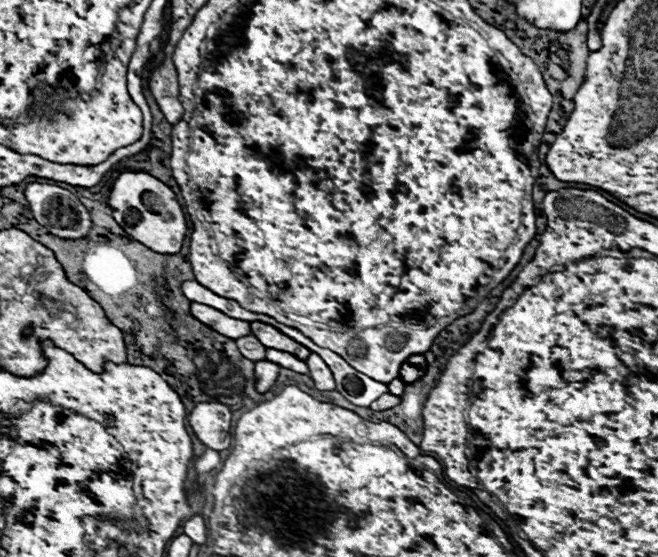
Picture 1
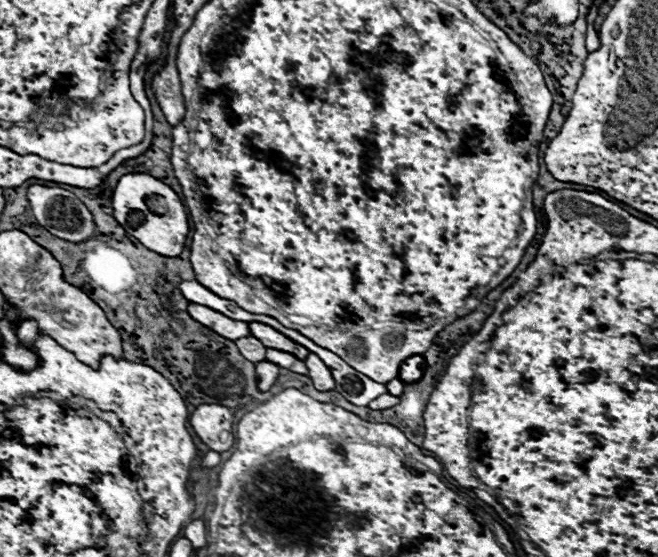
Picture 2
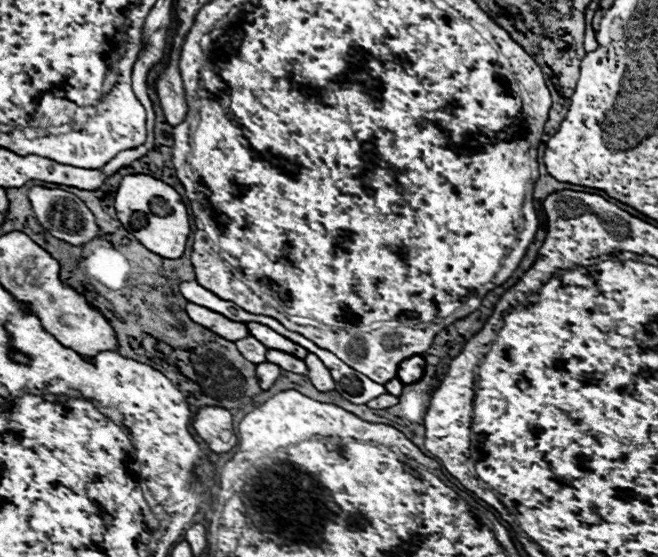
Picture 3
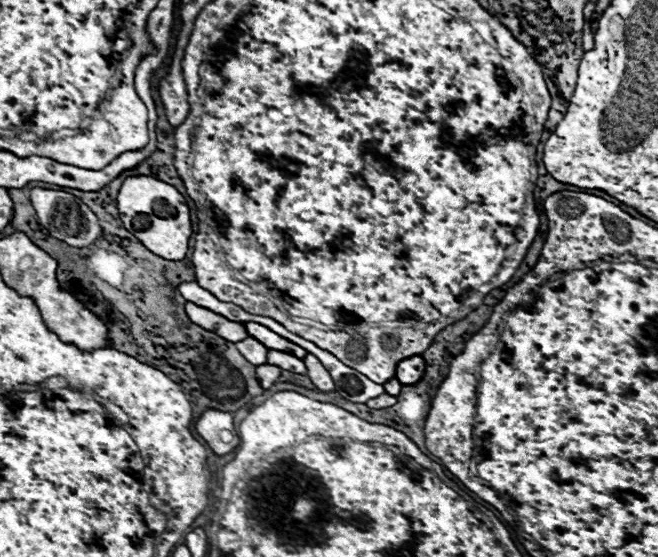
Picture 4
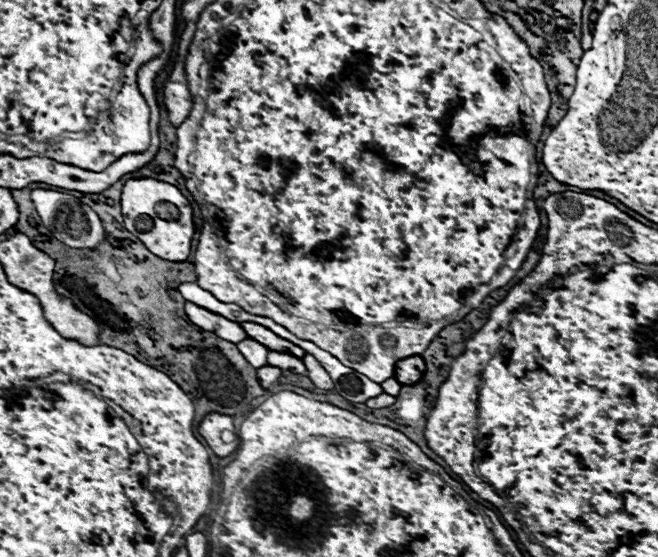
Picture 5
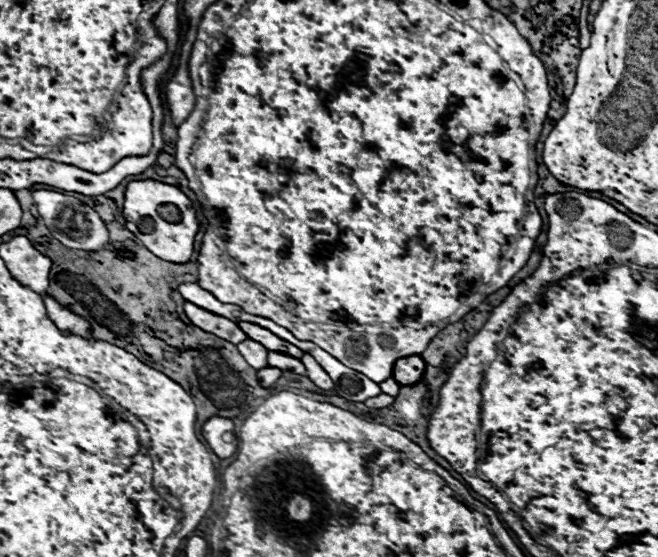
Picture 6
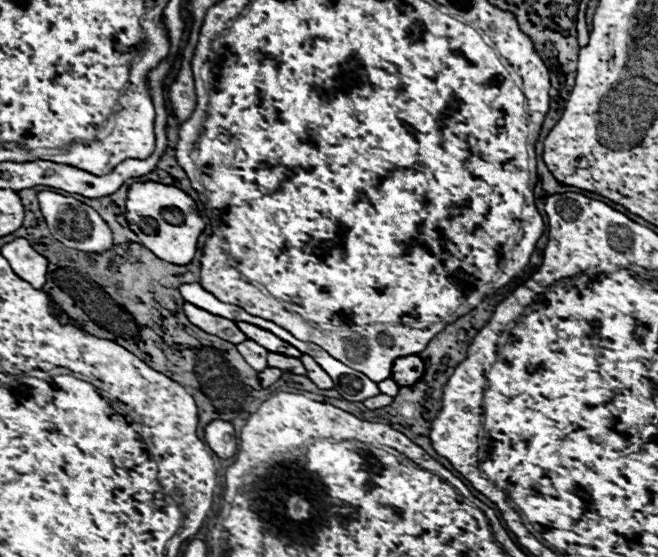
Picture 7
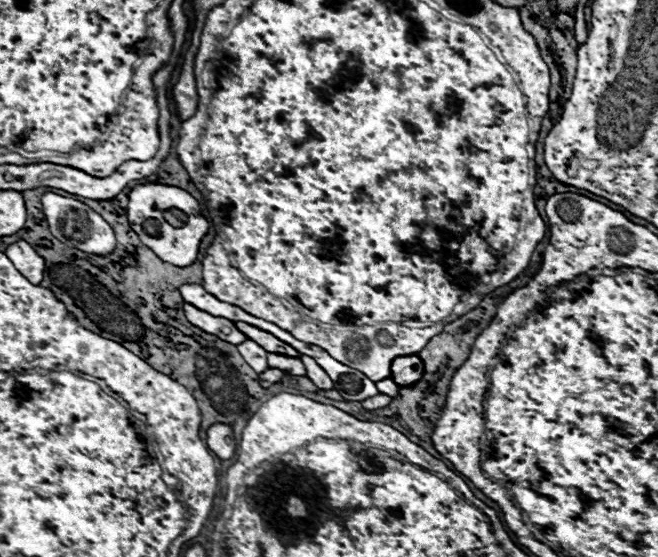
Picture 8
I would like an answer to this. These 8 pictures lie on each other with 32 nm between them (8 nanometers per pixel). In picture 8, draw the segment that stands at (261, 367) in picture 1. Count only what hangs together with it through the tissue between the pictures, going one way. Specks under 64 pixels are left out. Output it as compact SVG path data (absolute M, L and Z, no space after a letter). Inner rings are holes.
M268 368L268 370L264 370L264 372L260 374L260 384L262 384L264 388L268 388L268 386L276 384L282 376L284 376L282 370L278 370L278 368Z

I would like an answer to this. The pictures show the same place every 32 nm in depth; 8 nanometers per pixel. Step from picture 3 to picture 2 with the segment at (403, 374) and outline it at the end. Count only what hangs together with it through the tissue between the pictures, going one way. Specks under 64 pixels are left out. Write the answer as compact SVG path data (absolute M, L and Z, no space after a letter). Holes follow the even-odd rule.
M416 354L416 358L408 358L408 362L404 362L404 366L400 366L400 380L406 384L412 384L424 376L424 370L426 370L424 356Z

